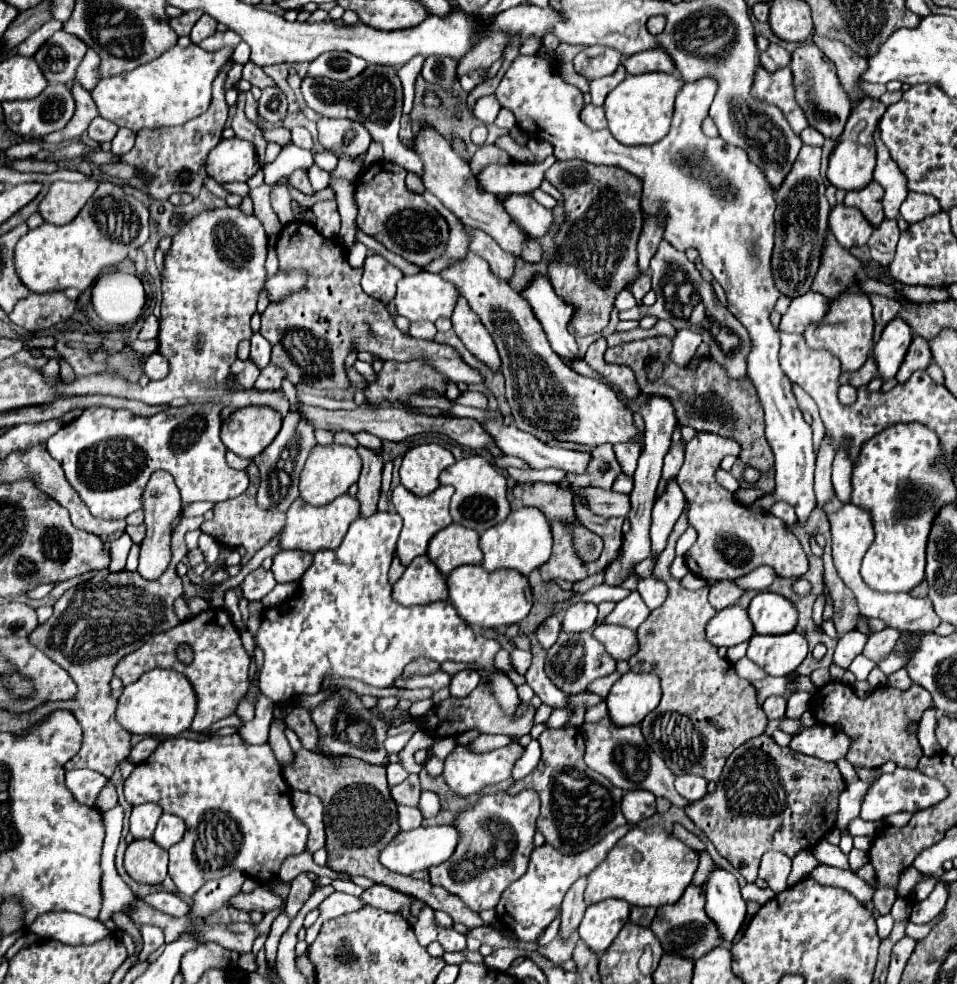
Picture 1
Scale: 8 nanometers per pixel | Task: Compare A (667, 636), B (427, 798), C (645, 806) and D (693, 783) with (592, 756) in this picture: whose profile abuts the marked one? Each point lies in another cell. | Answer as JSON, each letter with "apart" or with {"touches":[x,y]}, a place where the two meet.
{"A":{"touches":[656,751]},"B":"apart","C":{"touches":[642,789]},"D":{"touches":[678,793]}}

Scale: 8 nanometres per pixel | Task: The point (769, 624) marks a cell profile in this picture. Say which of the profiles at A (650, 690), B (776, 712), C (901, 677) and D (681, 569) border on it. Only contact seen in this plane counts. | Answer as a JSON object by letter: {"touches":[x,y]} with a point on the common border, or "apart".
{"A":"apart","B":"apart","C":"apart","D":"apart"}

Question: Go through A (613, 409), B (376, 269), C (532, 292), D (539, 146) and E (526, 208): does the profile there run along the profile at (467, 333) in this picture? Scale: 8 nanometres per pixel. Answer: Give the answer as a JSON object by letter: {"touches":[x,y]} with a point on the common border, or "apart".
{"A":{"touches":[485,329]},"B":"apart","C":"apart","D":"apart","E":"apart"}

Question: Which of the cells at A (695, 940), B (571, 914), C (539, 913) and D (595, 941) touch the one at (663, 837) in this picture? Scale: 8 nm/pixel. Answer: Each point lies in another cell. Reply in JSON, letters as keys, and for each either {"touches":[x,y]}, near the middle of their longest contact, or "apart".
{"A":{"touches":[677,900]},"B":{"touches":[584,891]},"C":{"touches":[607,853]},"D":{"touches":[611,898]}}

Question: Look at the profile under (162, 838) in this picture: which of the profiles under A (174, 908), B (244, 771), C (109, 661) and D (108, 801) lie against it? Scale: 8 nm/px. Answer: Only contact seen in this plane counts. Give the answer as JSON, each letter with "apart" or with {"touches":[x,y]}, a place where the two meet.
{"A":"apart","B":{"touches":[183,821]},"C":"apart","D":"apart"}

